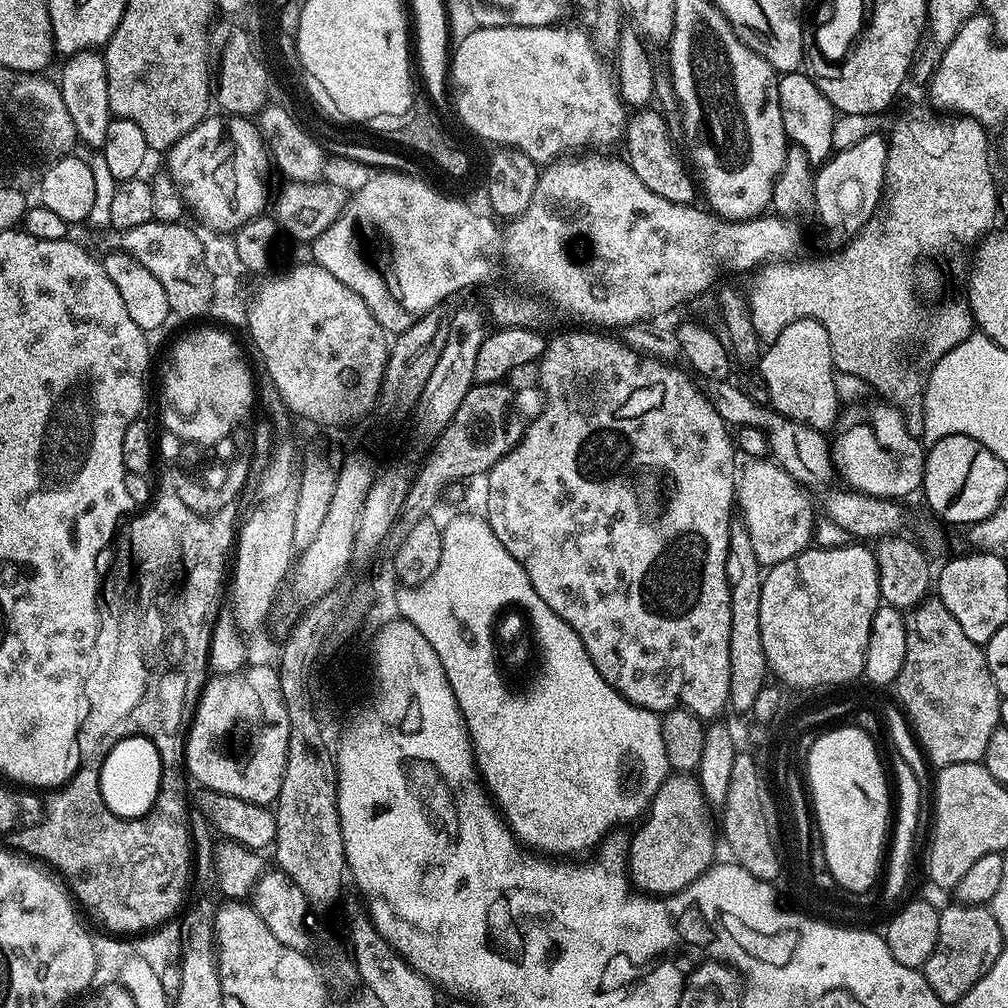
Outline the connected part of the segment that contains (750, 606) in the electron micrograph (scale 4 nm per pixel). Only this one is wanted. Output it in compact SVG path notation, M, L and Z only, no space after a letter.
M736 520L728 531L726 562L727 584L730 586L730 694L729 707L749 713L754 698L765 688L770 669L762 649L761 610L763 567L758 562L749 530L743 521Z

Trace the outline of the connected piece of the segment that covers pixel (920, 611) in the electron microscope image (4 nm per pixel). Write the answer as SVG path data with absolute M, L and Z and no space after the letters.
M929 598L911 609L906 619L905 662L894 690L928 764L942 769L983 761L990 734L1001 727L1002 699L988 669L985 649L966 638L954 614L938 598Z

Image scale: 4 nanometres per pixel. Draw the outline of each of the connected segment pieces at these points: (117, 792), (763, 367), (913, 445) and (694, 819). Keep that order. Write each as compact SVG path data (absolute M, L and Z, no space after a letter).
M132 736L120 740L103 760L99 790L109 812L118 817L132 819L145 816L157 798L160 784L160 751L146 736Z
M802 318L792 320L778 338L771 341L758 357L758 373L766 384L768 404L780 415L798 424L807 424L818 432L827 433L842 408L836 397L836 378L832 366L830 334L822 322Z
M880 402L868 420L880 441L872 440L865 450L856 440L848 440L838 448L838 468L844 471L844 480L849 489L864 492L868 496L901 498L919 489L924 482L925 449L917 437L910 434L904 424L899 408L891 402Z
M672 774L662 782L658 794L654 794L651 805L639 825L641 828L633 834L632 841L628 844L626 875L635 891L653 898L671 896L688 888L706 869L712 867L717 859L718 836L717 833L716 836L712 833L712 820L708 817L708 811L710 806L704 799L704 791L691 775Z

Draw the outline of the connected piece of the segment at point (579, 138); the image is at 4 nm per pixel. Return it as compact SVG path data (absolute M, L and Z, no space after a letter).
M553 22L551 24L547 24L546 26L506 26L505 28L482 28L479 26L473 27L473 32L468 32L465 34L464 37L460 40L460 45L455 45L454 51L451 53L450 56L450 84L451 87L456 87L456 112L460 115L460 120L462 123L465 124L466 127L469 128L470 131L473 132L476 136L481 136L484 140L489 140L490 143L496 144L492 146L503 146L505 148L516 148L522 154L526 154L530 157L531 160L536 161L537 165L544 166L547 165L549 162L555 161L557 158L563 157L565 154L563 152L568 152L571 148L584 148L589 144L589 149L592 150L604 150L607 144L616 144L619 142L621 143L622 137L625 135L626 132L626 105L624 101L620 99L620 94L617 91L617 85L614 83L613 77L610 75L608 77L608 72L604 69L604 64L600 61L601 53L598 51L593 37L589 35L587 31L584 32L580 28L575 28L572 24L564 24L565 22Z

